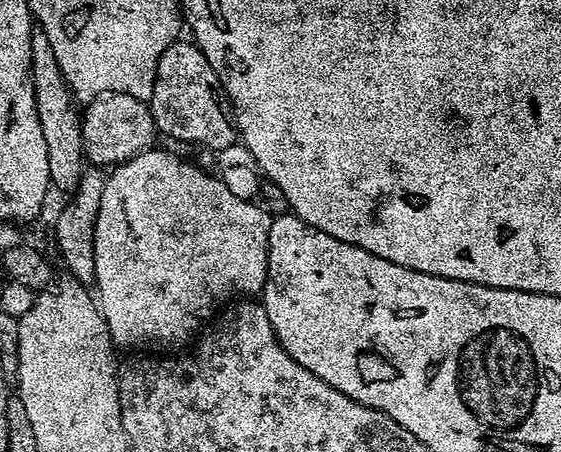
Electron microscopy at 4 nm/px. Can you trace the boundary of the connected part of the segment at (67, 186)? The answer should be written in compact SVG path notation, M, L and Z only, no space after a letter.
M40 30L34 31L31 40L32 90L35 96L36 113L47 143L48 174L52 187L66 195L73 195L79 184L80 174L85 167L84 148L81 140L80 115L74 108L72 92L66 86L62 71L52 53L47 36Z

